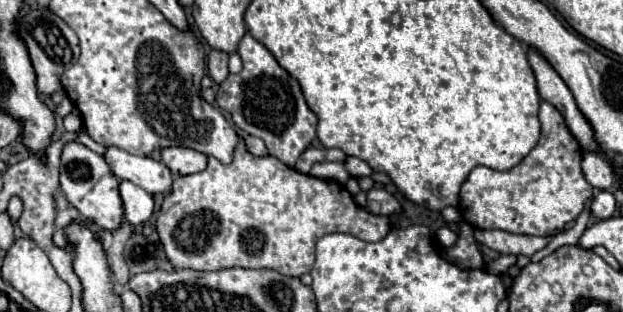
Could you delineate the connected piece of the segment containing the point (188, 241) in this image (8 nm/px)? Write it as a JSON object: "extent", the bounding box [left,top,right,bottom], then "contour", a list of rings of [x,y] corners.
{"extent":[155,137,391,277],"contour":[[[243,137],[235,147],[233,163],[223,165],[215,157],[209,157],[205,171],[175,177],[171,191],[163,199],[155,225],[165,255],[175,269],[219,271],[229,267],[245,267],[271,269],[289,277],[301,277],[313,269],[315,243],[323,235],[347,233],[363,241],[381,241],[391,229],[389,217],[371,215],[367,209],[357,207],[351,193],[343,185],[303,175],[273,155],[255,157],[247,151]]]}

